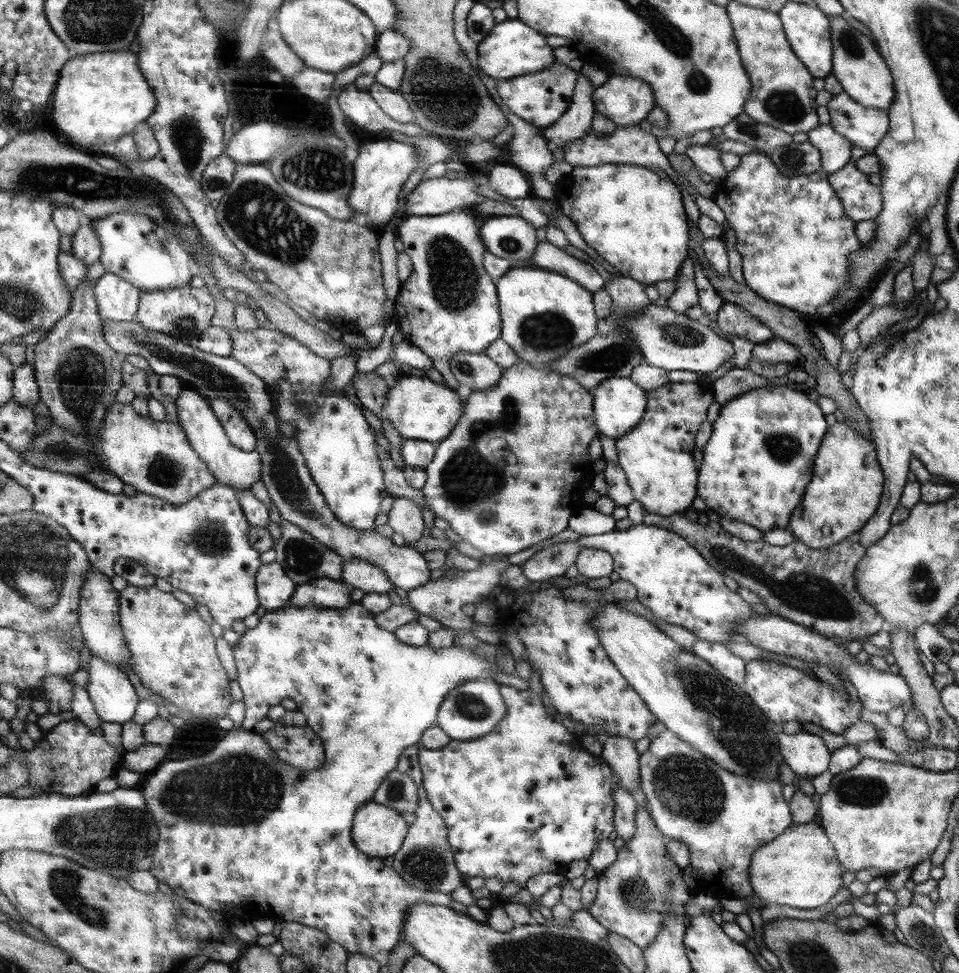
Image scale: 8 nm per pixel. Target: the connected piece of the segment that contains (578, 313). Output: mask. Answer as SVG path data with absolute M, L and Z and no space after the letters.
M512 266L497 284L503 324L501 338L515 350L520 359L536 367L542 367L548 361L556 360L565 352L588 343L596 337L598 318L596 318L597 314L594 314L594 293L585 289L579 281L572 280L563 273L550 272L534 266L528 268Z

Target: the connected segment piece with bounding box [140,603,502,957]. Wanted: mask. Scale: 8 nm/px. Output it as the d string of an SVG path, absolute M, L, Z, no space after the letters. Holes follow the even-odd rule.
M354 603L348 607L348 609L324 609L314 606L306 606L304 608L297 608L297 607L284 607L274 611L266 611L266 614L262 616L259 620L259 623L254 628L246 629L244 634L240 635L240 639L236 642L236 645L232 647L234 660L236 661L236 670L238 671L237 681L238 684L241 686L243 690L243 701L245 703L245 718L241 725L240 729L233 729L228 731L226 734L226 738L224 740L220 740L218 742L218 748L214 748L214 750L210 750L208 754L204 754L204 756L198 756L198 758L188 758L188 760L168 760L168 762L162 762L159 764L153 771L148 773L145 777L145 780L141 783L140 790L143 792L144 800L146 800L148 804L148 810L151 810L151 814L154 816L155 825L159 828L159 840L158 843L155 844L155 854L152 859L151 864L151 873L156 877L158 882L162 882L162 884L168 884L170 888L172 888L173 892L178 896L183 896L184 898L188 898L192 901L195 901L196 904L203 906L204 908L210 908L214 912L219 911L224 918L227 918L229 922L232 922L232 918L234 918L234 914L236 914L236 918L240 918L238 914L242 914L244 910L246 910L246 898L250 898L250 902L256 902L256 908L260 906L262 908L262 912L266 912L264 908L268 908L268 914L274 914L274 919L284 920L286 922L297 922L298 924L303 924L309 926L310 928L315 928L316 930L321 930L325 932L334 942L340 944L346 948L349 953L352 954L365 954L366 956L373 957L375 954L380 954L383 952L391 952L398 943L402 941L402 930L403 924L405 921L405 916L407 915L407 908L414 904L415 902L420 901L428 901L432 904L439 904L444 906L450 906L452 904L452 896L448 894L444 894L443 892L426 892L425 890L420 890L419 888L414 888L412 885L408 884L407 881L400 876L399 872L396 872L395 868L390 868L390 866L384 865L381 859L376 859L374 857L368 856L366 853L362 852L360 848L358 848L353 840L353 827L354 827L354 820L356 816L356 812L363 806L366 806L368 802L372 801L376 792L376 789L385 781L385 776L388 774L395 773L395 768L399 764L400 755L403 754L404 750L408 747L417 745L424 732L426 732L427 728L430 728L432 725L436 724L436 719L438 718L439 706L440 703L443 702L443 698L446 696L447 692L454 688L456 685L459 685L461 682L468 681L468 680L493 680L494 674L497 671L502 672L502 669L498 668L497 660L495 658L494 663L487 662L484 658L478 657L476 653L474 653L470 649L464 649L464 647L459 647L457 645L452 645L448 648L441 648L440 650L433 650L430 646L412 646L409 644L404 644L403 641L400 641L395 633L388 632L387 629L380 628L379 625L376 624L374 619L374 614L368 612L368 610L359 603ZM284 699L292 699L297 704L297 710L302 712L304 716L306 716L307 725L315 730L318 735L323 739L323 745L326 749L326 763L323 764L323 767L317 768L316 770L305 771L304 769L296 768L291 764L288 764L286 761L280 762L280 759L275 755L275 750L267 744L267 740L262 736L256 733L253 730L255 724L260 721L261 719L265 718L268 714L268 710L270 708L274 708L276 704L282 703Z

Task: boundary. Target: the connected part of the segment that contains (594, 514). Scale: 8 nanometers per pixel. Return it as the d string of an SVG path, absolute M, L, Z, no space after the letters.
M583 507L576 516L568 519L568 530L581 536L596 536L606 532L616 532L616 519L612 515L605 515L593 507Z

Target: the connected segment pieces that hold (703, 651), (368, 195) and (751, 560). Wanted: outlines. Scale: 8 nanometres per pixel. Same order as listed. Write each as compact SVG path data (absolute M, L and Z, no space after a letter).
M707 640L696 641L692 646L692 652L702 657L712 668L722 673L724 677L741 687L745 684L746 662L738 658L724 644L712 644Z
M378 140L362 146L355 162L355 188L348 196L348 204L353 212L364 214L372 222L370 226L379 229L395 220L399 214L398 194L408 183L408 177L417 169L418 163L417 150L404 142Z
M645 511L642 523L678 533L688 544L695 546L724 577L733 578L739 587L747 588L759 596L771 614L815 630L827 639L833 635L846 640L860 640L886 628L883 617L864 601L856 584L856 568L867 552L867 548L857 539L816 550L799 541L788 546L771 546L764 541L742 541L725 532L716 521L710 519L706 526L702 526L682 513L662 516Z

